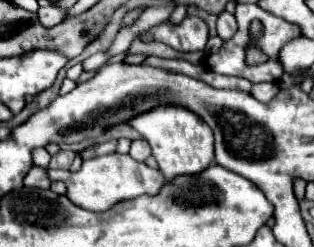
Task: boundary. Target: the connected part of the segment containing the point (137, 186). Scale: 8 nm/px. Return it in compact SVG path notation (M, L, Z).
M108 154L108 156L96 156L82 162L82 168L78 172L62 170L58 172L66 186L70 186L70 200L78 206L84 206L86 210L98 210L104 212L116 202L136 198L140 194L156 194L160 186L164 184L164 176L160 170L154 170L146 166L144 162L136 162L130 154Z

